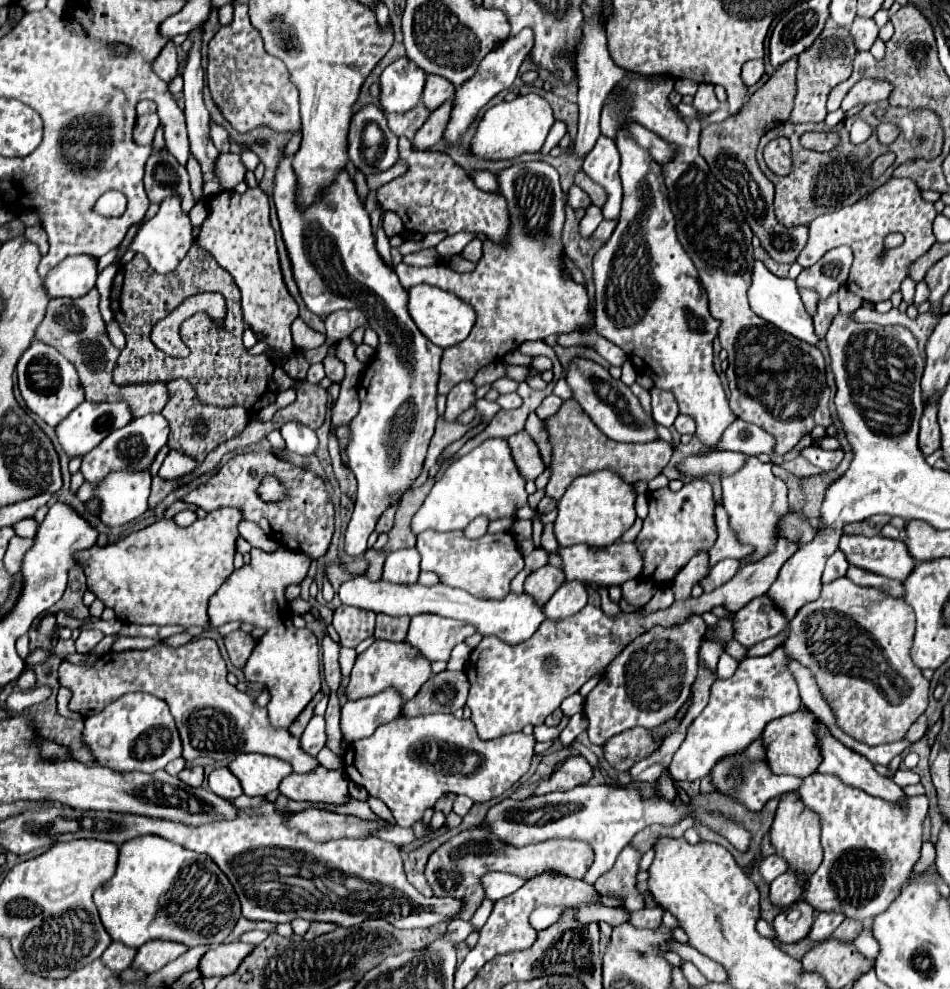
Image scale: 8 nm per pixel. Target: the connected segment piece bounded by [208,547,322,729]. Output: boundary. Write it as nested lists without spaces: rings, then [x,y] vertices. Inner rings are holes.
[[[284,547],[276,553],[252,549],[250,555],[250,565],[234,571],[224,581],[224,585],[210,597],[208,619],[212,627],[220,627],[230,621],[242,621],[266,629],[266,635],[260,637],[254,653],[244,667],[244,675],[246,679],[266,685],[272,697],[266,707],[270,721],[274,727],[288,729],[292,721],[300,715],[300,711],[310,703],[310,699],[320,691],[322,681],[318,639],[308,629],[296,629],[292,625],[292,609],[284,599],[284,589],[290,583],[300,583],[306,577],[310,569],[310,559],[304,559],[304,555],[288,551]]]

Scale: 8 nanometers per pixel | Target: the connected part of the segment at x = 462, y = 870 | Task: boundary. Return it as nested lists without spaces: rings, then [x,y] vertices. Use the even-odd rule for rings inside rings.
[[[484,825],[484,827],[462,831],[460,835],[444,843],[436,853],[432,853],[426,865],[426,879],[430,887],[434,889],[436,897],[454,897],[464,903],[464,907],[460,909],[458,915],[454,915],[454,919],[470,919],[486,897],[480,885],[480,879],[488,871],[504,871],[504,873],[526,877],[526,879],[532,879],[532,877],[538,877],[550,871],[556,875],[568,875],[572,879],[582,879],[584,873],[590,869],[592,861],[594,861],[594,851],[584,841],[556,839],[556,841],[544,841],[538,845],[514,847],[514,845],[502,843]]]

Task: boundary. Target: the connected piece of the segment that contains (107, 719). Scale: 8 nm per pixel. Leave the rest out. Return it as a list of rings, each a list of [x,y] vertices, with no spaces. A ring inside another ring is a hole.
[[[128,693],[110,703],[104,711],[86,717],[82,743],[90,749],[96,763],[104,763],[114,771],[154,773],[182,753],[182,743],[168,705],[148,693]]]

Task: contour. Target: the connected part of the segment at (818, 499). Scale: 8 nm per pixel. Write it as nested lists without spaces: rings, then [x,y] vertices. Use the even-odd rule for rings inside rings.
[[[831,415],[831,419],[832,425],[836,426],[839,431],[835,438],[840,442],[841,446],[845,446],[845,457],[836,471],[802,478],[802,490],[806,497],[806,504],[802,511],[809,518],[811,523],[814,523],[815,519],[820,518],[821,505],[828,488],[836,479],[840,479],[844,475],[853,458],[850,444],[846,439],[846,435],[841,431],[841,423],[839,420],[836,420],[833,415]],[[806,479],[808,479],[808,481],[806,481]]]

